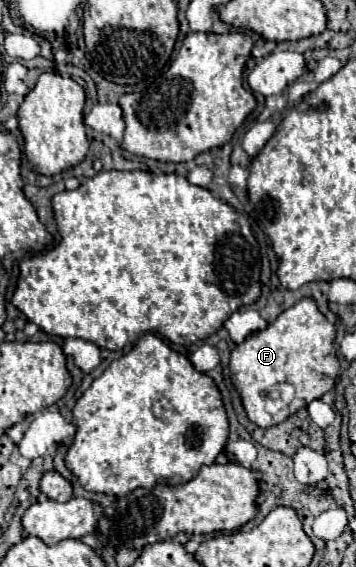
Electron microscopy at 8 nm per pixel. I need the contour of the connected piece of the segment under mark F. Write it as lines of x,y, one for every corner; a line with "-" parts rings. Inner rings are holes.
302,298
292,308
284,310
264,330
238,344
230,354
230,378
242,396
248,418
260,428
270,428
278,422
284,422
300,408
306,408
312,400
322,398
328,390
332,390
340,368
334,354
334,338
334,324
326,320
312,298
-
322,374
326,374
326,378
322,378
-
286,382
294,384
294,400
288,406
272,412
270,408
266,408
264,392
276,396
278,386

